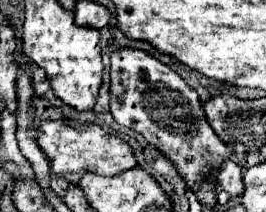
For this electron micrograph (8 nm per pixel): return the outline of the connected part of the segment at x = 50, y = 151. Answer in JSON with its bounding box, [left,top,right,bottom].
[37,119,137,183]

